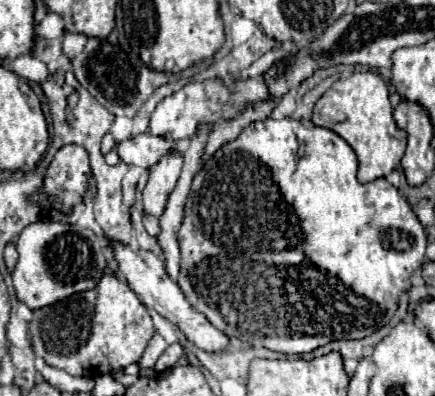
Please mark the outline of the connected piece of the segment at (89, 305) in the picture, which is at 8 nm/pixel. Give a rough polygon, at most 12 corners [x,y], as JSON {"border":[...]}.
{"border":[[114,274],[34,310],[36,356],[96,378],[154,336]]}

